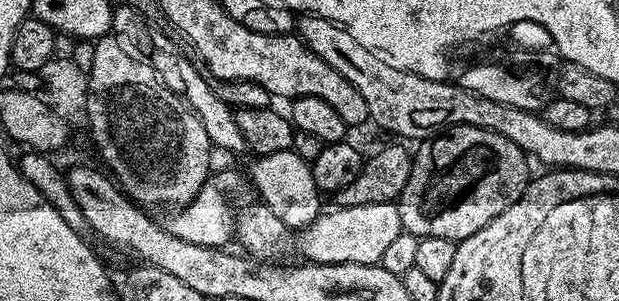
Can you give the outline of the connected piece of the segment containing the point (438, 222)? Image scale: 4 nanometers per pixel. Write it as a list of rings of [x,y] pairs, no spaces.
[[[478,126],[445,128],[444,131],[428,137],[417,148],[420,149],[415,149],[410,178],[406,178],[398,207],[403,231],[421,238],[450,238],[459,242],[478,234],[478,230],[494,222],[494,218],[498,218],[502,210],[514,206],[514,202],[522,198],[530,183],[530,160],[526,153],[502,134],[494,134]]]

